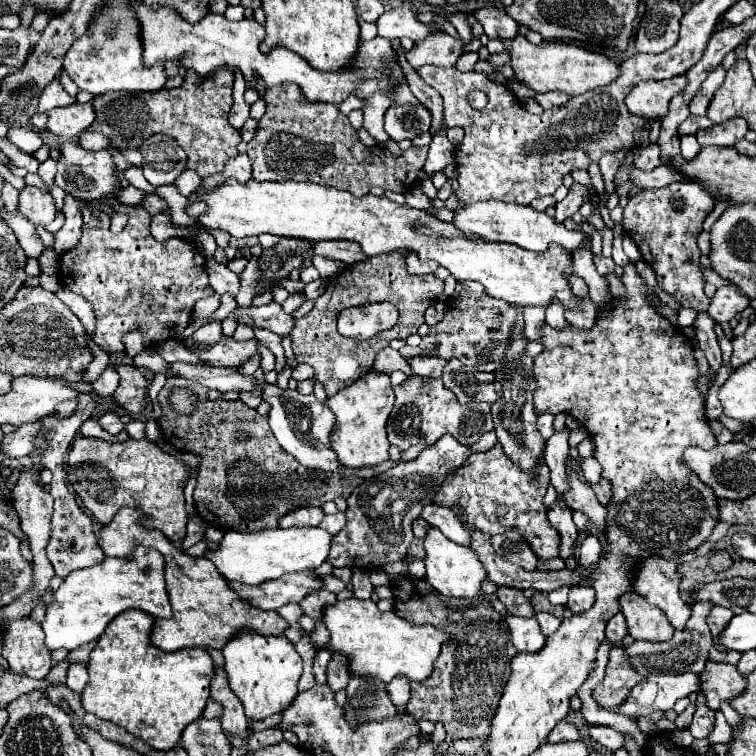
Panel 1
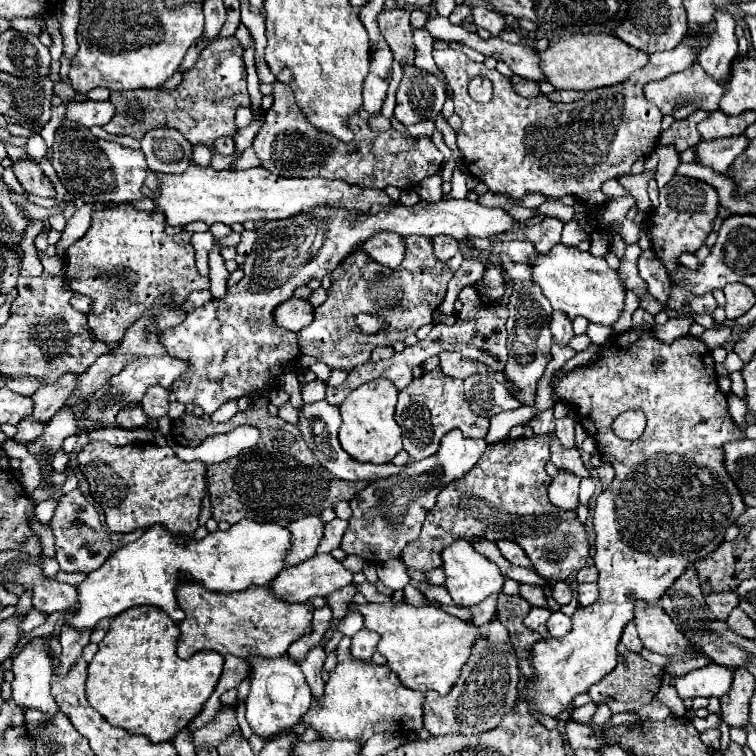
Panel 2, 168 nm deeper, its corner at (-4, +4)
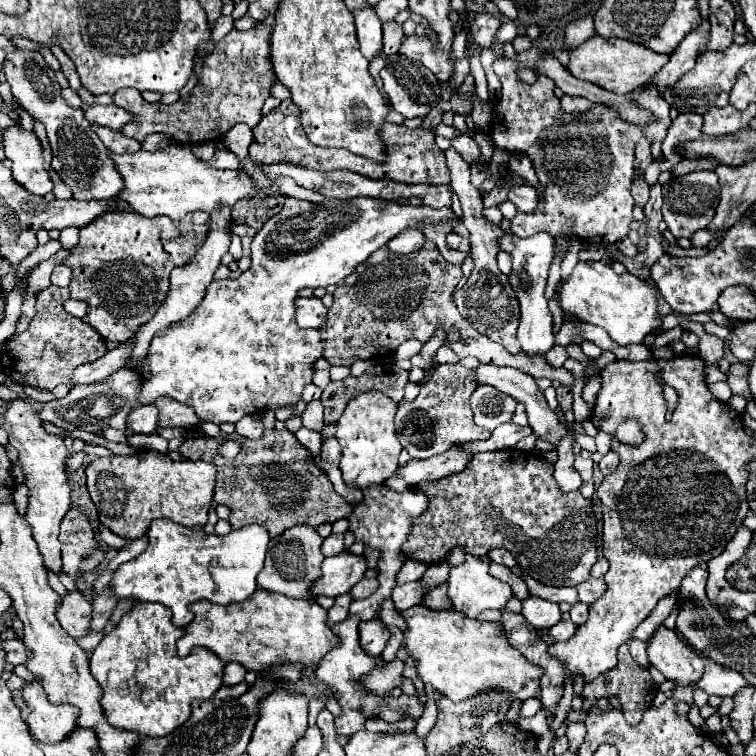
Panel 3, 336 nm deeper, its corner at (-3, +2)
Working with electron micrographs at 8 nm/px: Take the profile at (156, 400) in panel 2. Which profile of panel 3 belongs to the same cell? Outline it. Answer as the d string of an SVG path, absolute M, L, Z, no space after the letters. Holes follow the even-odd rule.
M159 399L155 405L159 407L159 425L161 427L191 429L191 427L199 427L203 423L189 405L183 405L179 401Z

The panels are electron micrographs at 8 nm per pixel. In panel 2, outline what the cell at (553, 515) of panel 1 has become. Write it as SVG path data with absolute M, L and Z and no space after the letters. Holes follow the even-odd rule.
M560 471L558 477L548 487L550 503L562 511L576 511L580 505L578 503L578 483L580 483L578 477L566 471Z

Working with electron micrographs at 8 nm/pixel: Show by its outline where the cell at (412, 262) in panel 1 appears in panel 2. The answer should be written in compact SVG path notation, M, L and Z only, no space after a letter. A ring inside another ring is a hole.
M438 235L436 239L432 239L432 247L434 247L436 259L440 259L440 261L444 261L444 263L458 253L456 241L450 239L450 237L446 237L446 235Z

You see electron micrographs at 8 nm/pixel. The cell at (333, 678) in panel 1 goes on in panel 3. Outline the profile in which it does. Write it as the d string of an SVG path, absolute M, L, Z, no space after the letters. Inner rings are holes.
M373 619L373 621L361 621L359 623L359 635L361 635L361 647L371 655L371 657L377 657L383 653L387 641L391 639L391 633L389 629L379 621L379 619Z

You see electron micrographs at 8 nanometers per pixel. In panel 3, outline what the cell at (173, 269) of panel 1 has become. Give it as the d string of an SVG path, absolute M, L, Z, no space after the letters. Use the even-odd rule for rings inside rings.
M107 211L91 225L83 227L79 231L79 245L73 247L63 261L73 271L69 283L71 299L81 299L89 305L83 321L87 321L103 339L125 343L131 333L143 325L143 321L149 321L155 315L155 309L159 309L167 297L171 269L191 261L191 257L203 245L207 229L207 225L195 225L193 217L185 217L179 221L179 225L175 225L169 217L147 219L135 211Z

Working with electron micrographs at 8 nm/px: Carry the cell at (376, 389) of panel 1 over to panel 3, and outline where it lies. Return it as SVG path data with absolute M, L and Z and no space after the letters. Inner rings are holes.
M363 393L349 401L345 413L337 423L337 441L341 443L341 463L343 481L349 487L367 489L369 485L385 483L397 471L397 459L401 453L401 443L395 433L395 409L397 403L383 393Z

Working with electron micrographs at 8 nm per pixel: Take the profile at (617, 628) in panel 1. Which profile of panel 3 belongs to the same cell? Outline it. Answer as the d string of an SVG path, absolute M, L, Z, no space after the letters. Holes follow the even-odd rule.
M631 641L629 643L629 651L633 655L633 659L641 665L641 667L649 667L649 657L647 657L647 643L643 641Z

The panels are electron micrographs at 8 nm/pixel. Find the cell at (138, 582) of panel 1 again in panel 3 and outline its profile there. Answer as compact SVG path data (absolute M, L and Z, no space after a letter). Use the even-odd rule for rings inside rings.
M157 519L151 523L147 535L149 535L149 547L145 549L145 553L141 553L137 559L123 563L115 569L111 589L117 595L117 599L133 597L135 601L161 603L173 611L173 625L187 627L189 621L193 619L193 613L189 609L193 601L207 599L211 603L229 605L229 603L245 601L257 589L255 577L263 569L267 545L269 545L269 535L261 525L245 525L237 531L231 531L225 537L219 537L219 535L207 535L203 531L183 527L167 519Z

